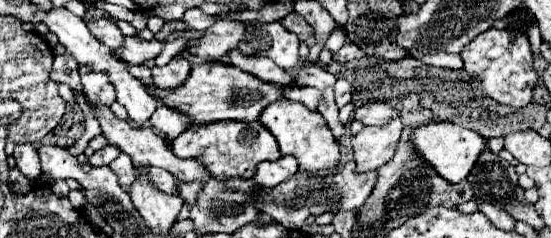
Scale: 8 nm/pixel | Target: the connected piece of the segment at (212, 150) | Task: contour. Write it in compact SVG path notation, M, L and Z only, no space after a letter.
M213 121L209 125L189 125L173 143L173 153L177 157L197 157L217 179L243 177L249 179L255 175L257 163L275 161L281 157L279 145L271 131L267 131L259 121Z

